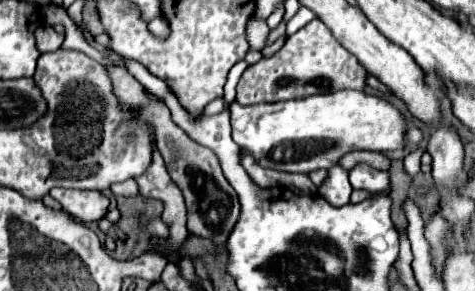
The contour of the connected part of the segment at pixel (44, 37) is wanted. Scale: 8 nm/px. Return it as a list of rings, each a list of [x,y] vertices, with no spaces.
[[[41,25],[41,27],[37,29],[35,37],[37,37],[37,49],[39,49],[41,53],[57,51],[57,49],[61,47],[61,43],[63,43],[63,35],[55,33],[51,25]]]

